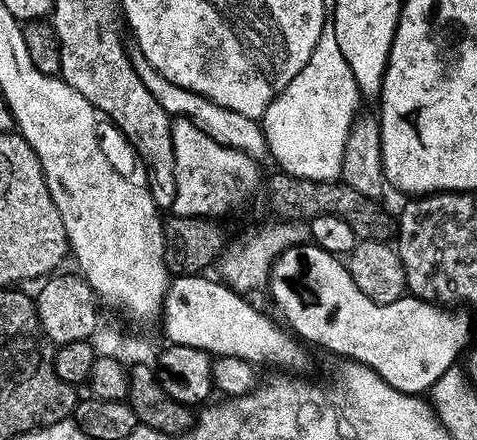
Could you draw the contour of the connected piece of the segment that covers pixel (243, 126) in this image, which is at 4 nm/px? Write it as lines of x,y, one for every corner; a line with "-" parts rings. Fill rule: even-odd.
133,47
130,50
130,63
136,69
136,74
140,76
140,80
144,81
144,86
148,88
152,96
155,96
157,102
167,114
193,120
202,131
212,136
218,143
230,146
234,150
244,150
246,154
253,156
255,160
262,160
262,157
265,156
266,158
269,155
266,134
257,119
228,109
216,101
210,101
210,99
202,97
190,89
180,88
179,85
172,83
167,77
162,76
160,72
152,68
152,64
148,62
138,47

